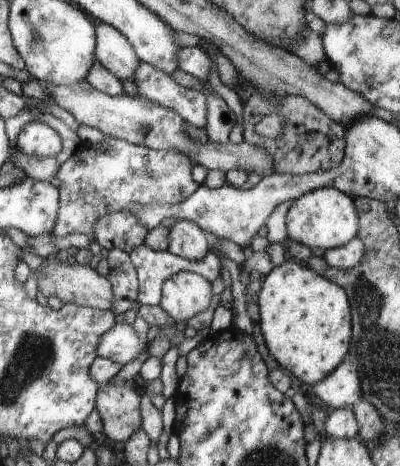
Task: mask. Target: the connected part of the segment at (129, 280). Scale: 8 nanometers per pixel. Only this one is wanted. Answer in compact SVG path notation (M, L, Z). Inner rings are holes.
M118 248L110 250L107 261L109 262L109 275L105 278L111 283L116 298L110 310L116 315L123 314L137 301L138 276L129 254L124 250Z

